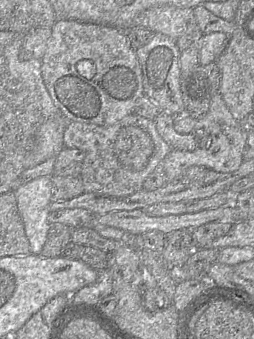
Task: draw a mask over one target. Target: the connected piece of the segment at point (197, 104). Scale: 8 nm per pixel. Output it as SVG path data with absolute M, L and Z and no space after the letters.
M217 62L198 65L192 72L181 74L181 92L185 115L202 118L209 111L212 97L219 93L221 72Z

